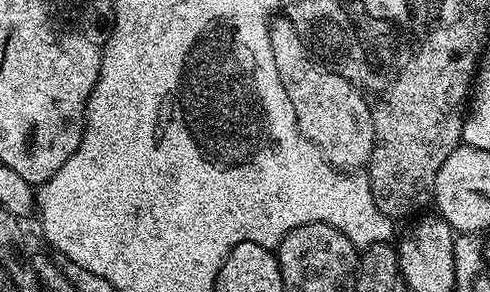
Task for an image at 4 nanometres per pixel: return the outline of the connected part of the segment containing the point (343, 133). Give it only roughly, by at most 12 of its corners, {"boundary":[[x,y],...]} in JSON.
{"boundary":[[270,18],[275,70],[295,121],[337,170],[364,168],[367,103]]}

